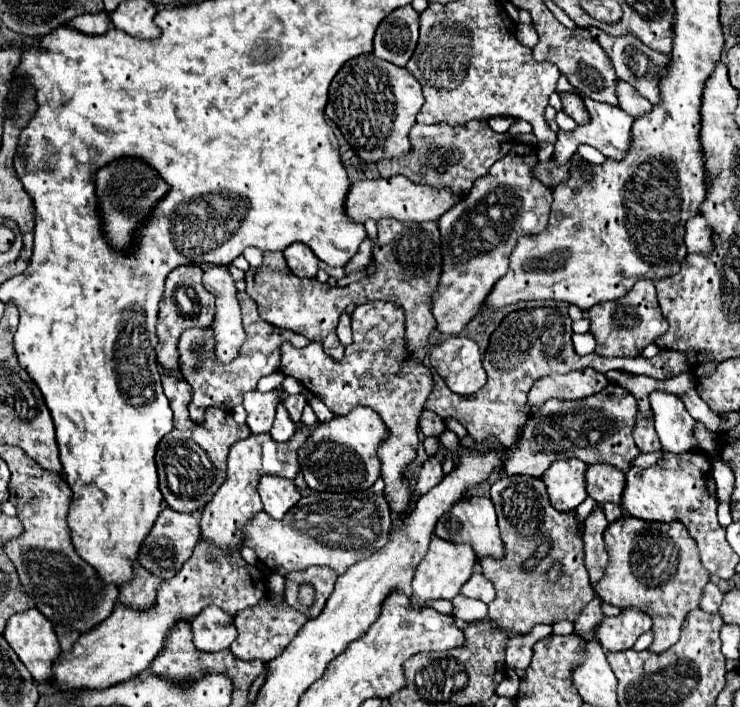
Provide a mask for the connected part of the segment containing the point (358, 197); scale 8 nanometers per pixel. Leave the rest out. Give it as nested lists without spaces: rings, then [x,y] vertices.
[[[377,178],[355,182],[347,194],[347,214],[353,222],[365,222],[369,218],[395,218],[399,222],[437,222],[451,206],[463,200],[467,194],[453,194],[451,188],[433,188],[425,184],[415,184],[409,178]]]

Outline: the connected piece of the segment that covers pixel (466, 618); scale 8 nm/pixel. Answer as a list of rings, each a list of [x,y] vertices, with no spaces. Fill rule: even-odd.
[[[457,594],[451,602],[453,602],[453,612],[451,612],[453,618],[459,618],[459,620],[463,620],[467,624],[487,620],[487,604],[483,604],[479,600],[465,598],[461,594]]]

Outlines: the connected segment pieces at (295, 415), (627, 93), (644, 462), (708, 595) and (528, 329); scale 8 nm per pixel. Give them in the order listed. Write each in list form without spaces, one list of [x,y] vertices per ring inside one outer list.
[[[295,394],[295,396],[287,396],[287,398],[283,400],[283,406],[285,406],[285,410],[289,412],[289,418],[291,418],[293,422],[299,422],[301,412],[303,412],[303,408],[307,406],[307,400],[305,400],[303,394]]]
[[[623,80],[617,82],[617,98],[619,98],[619,106],[633,118],[641,118],[643,114],[651,112],[651,108],[653,108],[653,104],[647,102],[647,98],[643,98],[631,84],[627,84]]]
[[[651,452],[651,454],[639,454],[635,458],[635,462],[631,462],[631,466],[639,466],[639,468],[649,468],[657,462],[657,458],[661,456],[663,452]]]
[[[709,582],[709,584],[705,586],[705,592],[703,592],[703,598],[701,598],[699,608],[705,610],[705,612],[715,614],[715,612],[719,610],[721,600],[723,600],[723,592],[717,588],[717,584],[711,584],[711,582]]]
[[[533,308],[533,310],[517,310],[507,314],[501,324],[495,328],[495,332],[489,338],[489,346],[485,350],[483,360],[493,360],[493,364],[487,364],[487,384],[471,396],[457,396],[453,394],[443,380],[437,380],[437,374],[433,374],[433,388],[425,402],[425,410],[435,412],[439,418],[455,418],[465,426],[469,436],[489,448],[509,448],[523,424],[531,416],[531,406],[527,400],[527,394],[533,386],[533,382],[541,376],[549,376],[553,372],[573,372],[583,368],[593,368],[597,372],[607,372],[613,368],[627,370],[631,374],[645,374],[651,378],[667,380],[677,376],[679,372],[687,372],[689,368],[683,366],[685,360],[683,354],[665,352],[657,354],[655,358],[605,358],[597,354],[579,356],[573,350],[571,344],[571,318],[567,314],[567,308]]]

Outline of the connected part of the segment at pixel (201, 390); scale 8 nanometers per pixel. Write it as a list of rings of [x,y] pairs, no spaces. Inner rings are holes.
[[[239,292],[239,306],[241,306],[241,316],[243,316],[243,330],[247,334],[245,344],[239,348],[239,358],[235,362],[223,364],[215,362],[215,342],[211,342],[211,328],[195,328],[195,330],[185,330],[179,336],[177,350],[179,350],[179,372],[183,378],[191,384],[193,396],[189,402],[189,416],[195,424],[203,424],[203,412],[207,408],[221,408],[221,410],[231,410],[233,406],[243,402],[243,394],[249,390],[257,388],[259,378],[275,372],[279,368],[281,360],[281,344],[291,342],[295,348],[303,348],[309,344],[307,338],[289,332],[289,330],[279,330],[275,326],[267,326],[265,320],[259,318],[255,302],[245,294]]]

